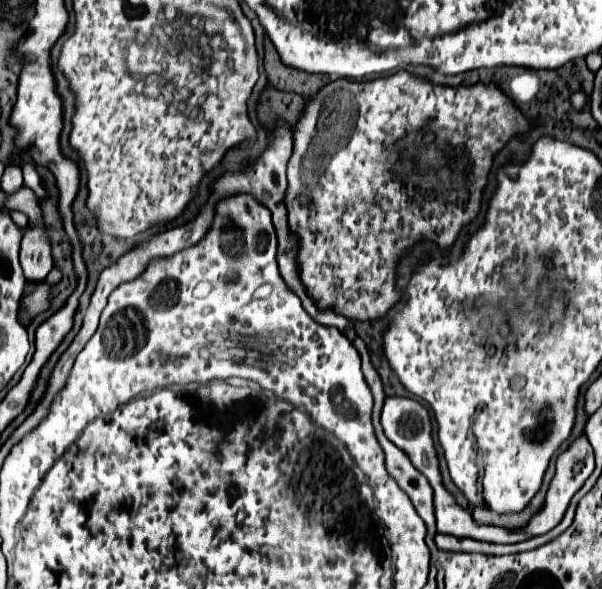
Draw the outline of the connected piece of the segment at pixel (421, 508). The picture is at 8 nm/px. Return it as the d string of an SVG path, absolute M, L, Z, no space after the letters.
M374 422L376 426L376 438L384 450L386 456L386 470L388 474L398 482L398 486L410 496L418 516L424 520L428 534L426 534L426 544L432 548L434 546L434 536L436 536L436 520L434 520L434 506L432 506L432 486L428 484L426 476L420 474L410 458L396 448L384 434L378 422Z

